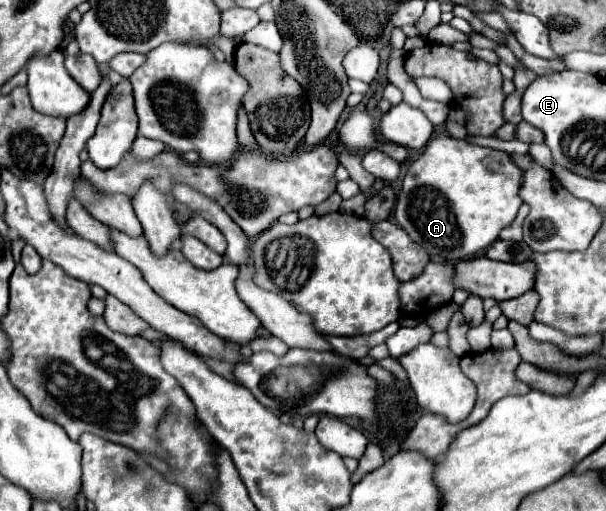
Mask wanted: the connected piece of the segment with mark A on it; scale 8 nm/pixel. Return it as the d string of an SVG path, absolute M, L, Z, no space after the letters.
M440 135L434 137L426 145L424 153L408 167L394 207L394 219L410 235L410 239L424 247L428 253L436 253L446 261L468 259L494 243L500 229L504 229L516 217L522 205L522 199L518 195L520 183L522 171L512 163L508 153L472 145L466 139Z

